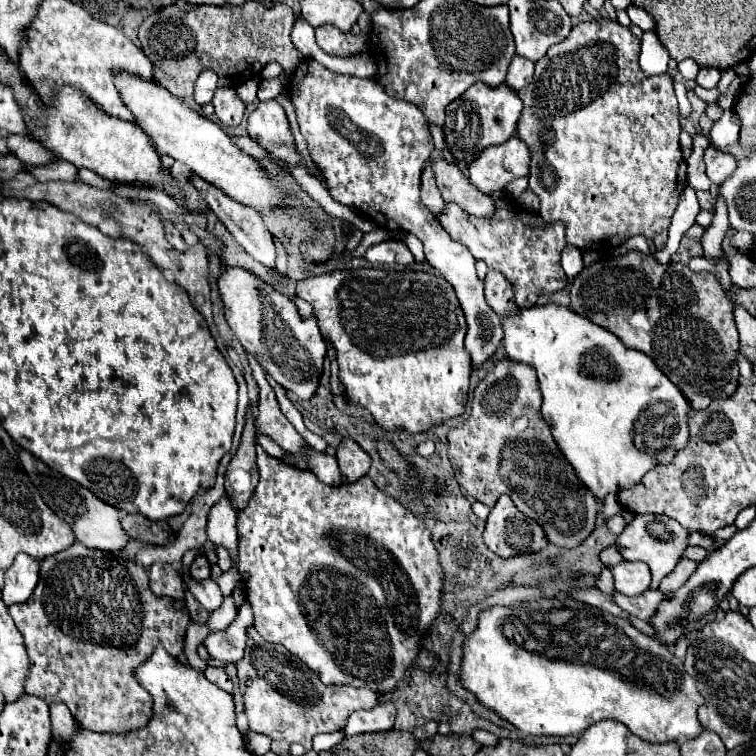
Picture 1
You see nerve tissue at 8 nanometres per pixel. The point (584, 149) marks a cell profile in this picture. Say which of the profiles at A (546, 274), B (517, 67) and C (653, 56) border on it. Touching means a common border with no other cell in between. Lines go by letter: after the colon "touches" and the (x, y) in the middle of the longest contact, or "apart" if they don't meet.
A: touches (554, 222)
B: touches (530, 80)
C: touches (640, 67)

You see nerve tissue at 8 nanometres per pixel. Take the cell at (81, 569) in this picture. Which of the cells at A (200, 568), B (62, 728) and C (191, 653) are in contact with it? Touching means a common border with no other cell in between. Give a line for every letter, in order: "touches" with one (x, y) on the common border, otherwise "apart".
A: apart
B: touches (68, 709)
C: touches (184, 639)

